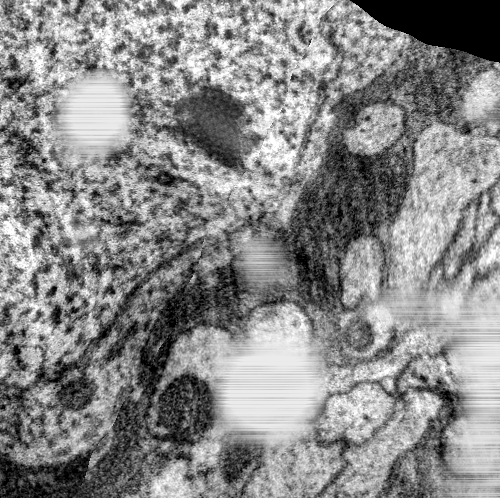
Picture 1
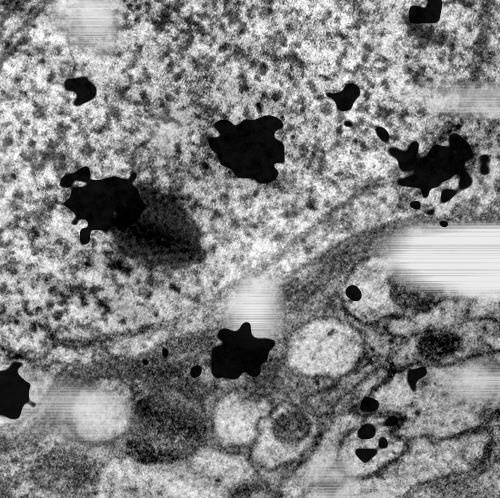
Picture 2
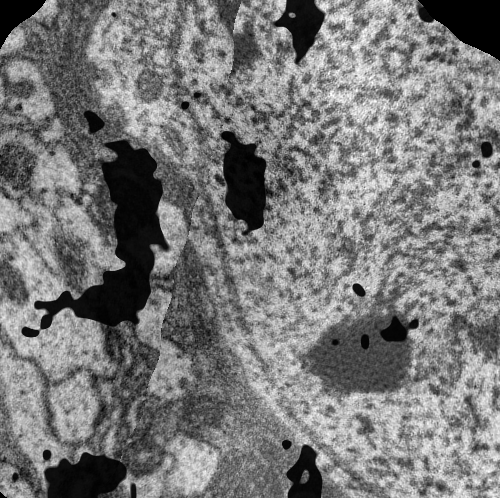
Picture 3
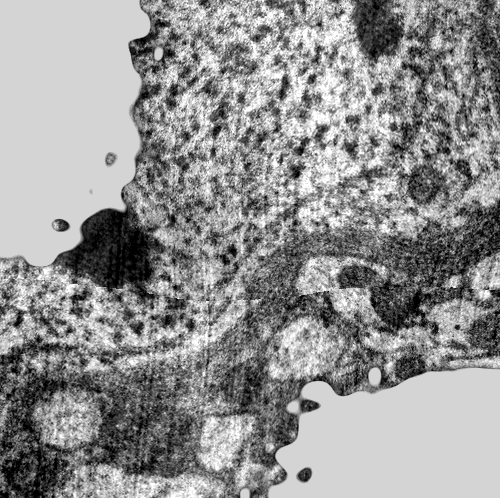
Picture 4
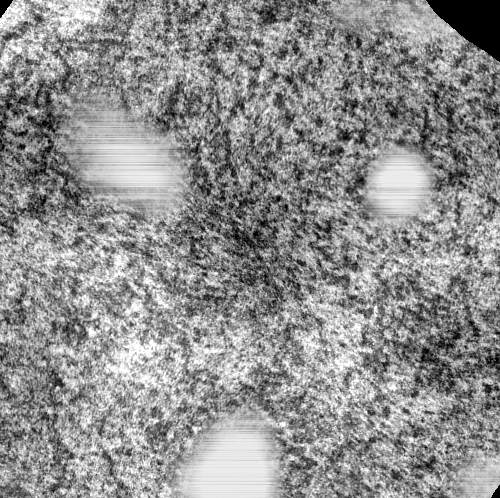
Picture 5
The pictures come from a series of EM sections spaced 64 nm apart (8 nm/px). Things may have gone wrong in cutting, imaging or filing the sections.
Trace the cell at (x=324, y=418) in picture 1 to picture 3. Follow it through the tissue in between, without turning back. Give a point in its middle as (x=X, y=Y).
(x=74, y=409)

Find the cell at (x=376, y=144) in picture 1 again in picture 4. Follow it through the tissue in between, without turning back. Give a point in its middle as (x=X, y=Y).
(x=68, y=420)

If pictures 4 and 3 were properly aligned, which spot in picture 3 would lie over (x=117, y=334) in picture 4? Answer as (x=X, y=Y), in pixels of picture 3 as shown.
(x=328, y=428)

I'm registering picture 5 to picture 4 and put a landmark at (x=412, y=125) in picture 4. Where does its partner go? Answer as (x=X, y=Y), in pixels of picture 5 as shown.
(x=212, y=58)

